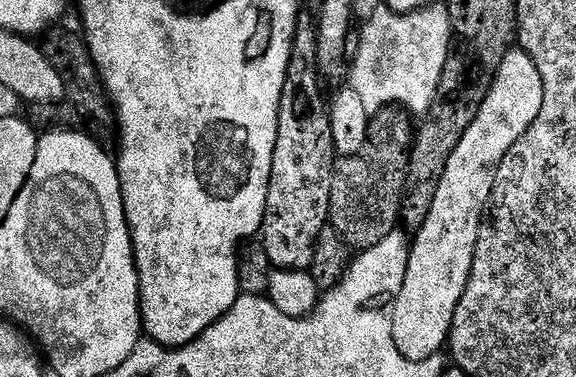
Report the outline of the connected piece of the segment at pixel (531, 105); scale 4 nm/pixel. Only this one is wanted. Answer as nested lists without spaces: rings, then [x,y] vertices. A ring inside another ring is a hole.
[[[516,46],[502,58],[490,94],[478,110],[470,130],[462,134],[454,154],[442,170],[442,178],[434,190],[434,202],[422,227],[415,229],[408,249],[406,282],[392,307],[392,333],[398,354],[408,360],[425,360],[441,355],[448,343],[454,322],[454,310],[462,302],[470,270],[474,266],[474,250],[488,205],[492,202],[492,187],[502,158],[530,130],[538,110],[542,110],[542,74],[534,66],[534,58]]]

